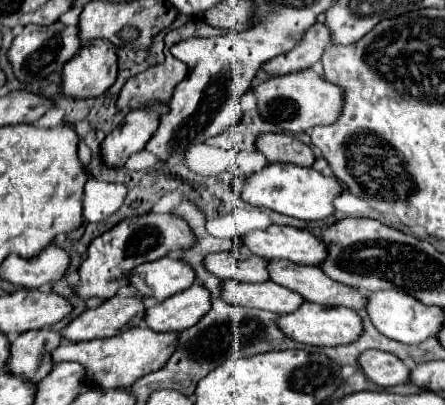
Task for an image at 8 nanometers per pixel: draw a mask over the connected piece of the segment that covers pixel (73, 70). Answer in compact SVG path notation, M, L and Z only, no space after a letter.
M94 41L80 49L80 55L74 55L62 69L62 93L72 99L90 99L102 95L116 81L116 47L106 41Z

